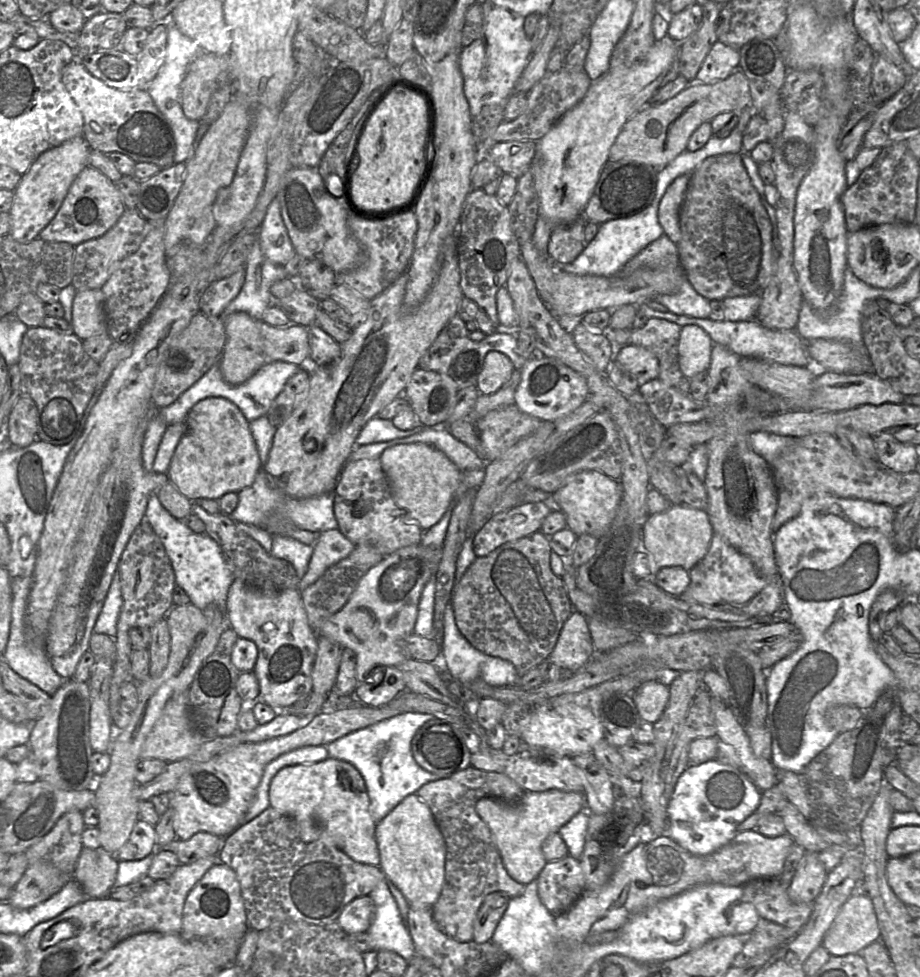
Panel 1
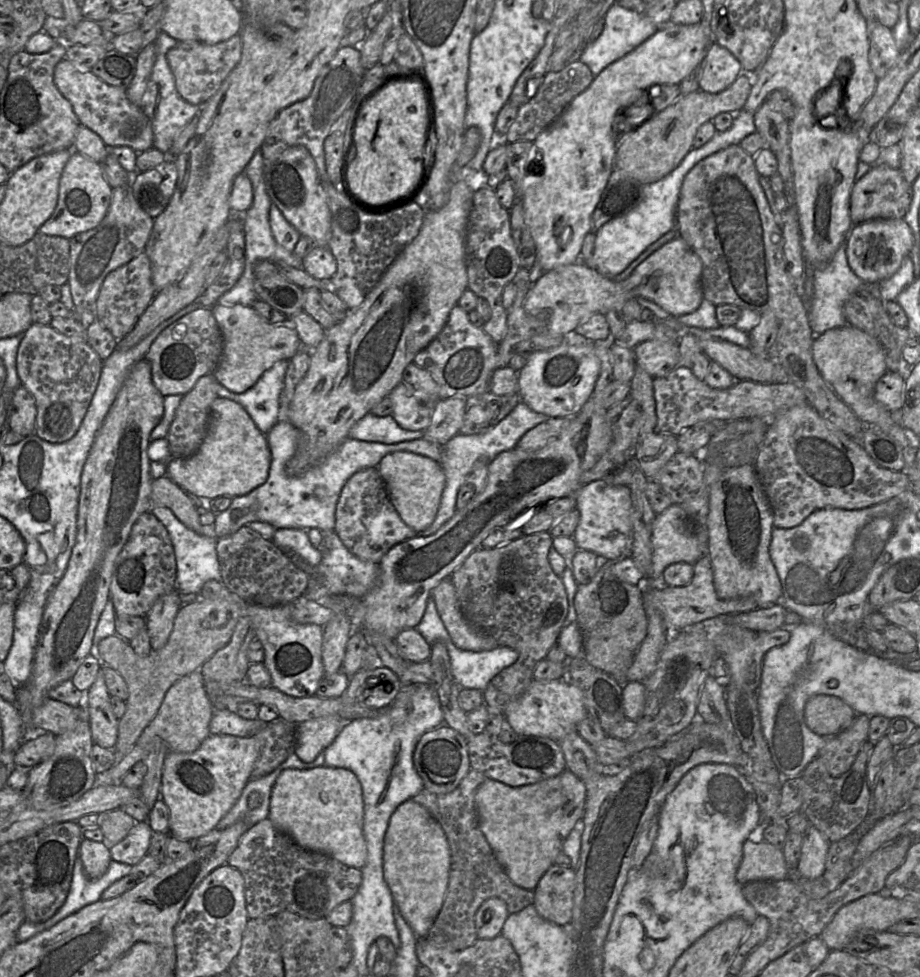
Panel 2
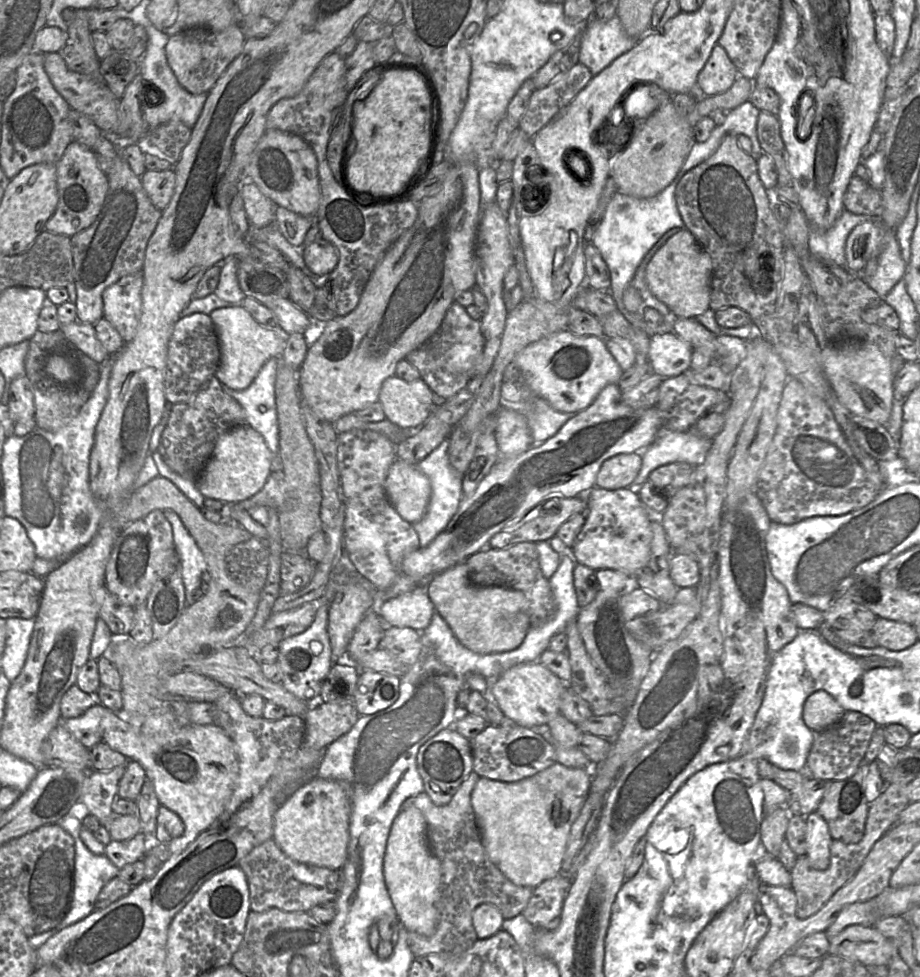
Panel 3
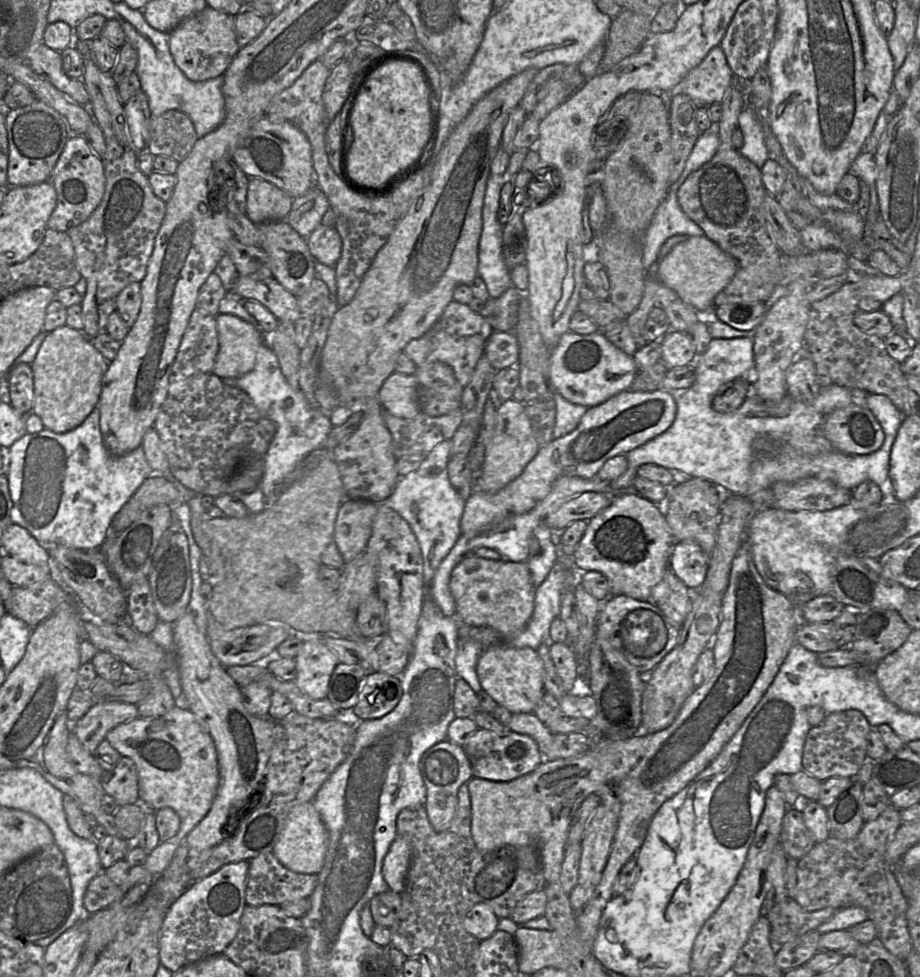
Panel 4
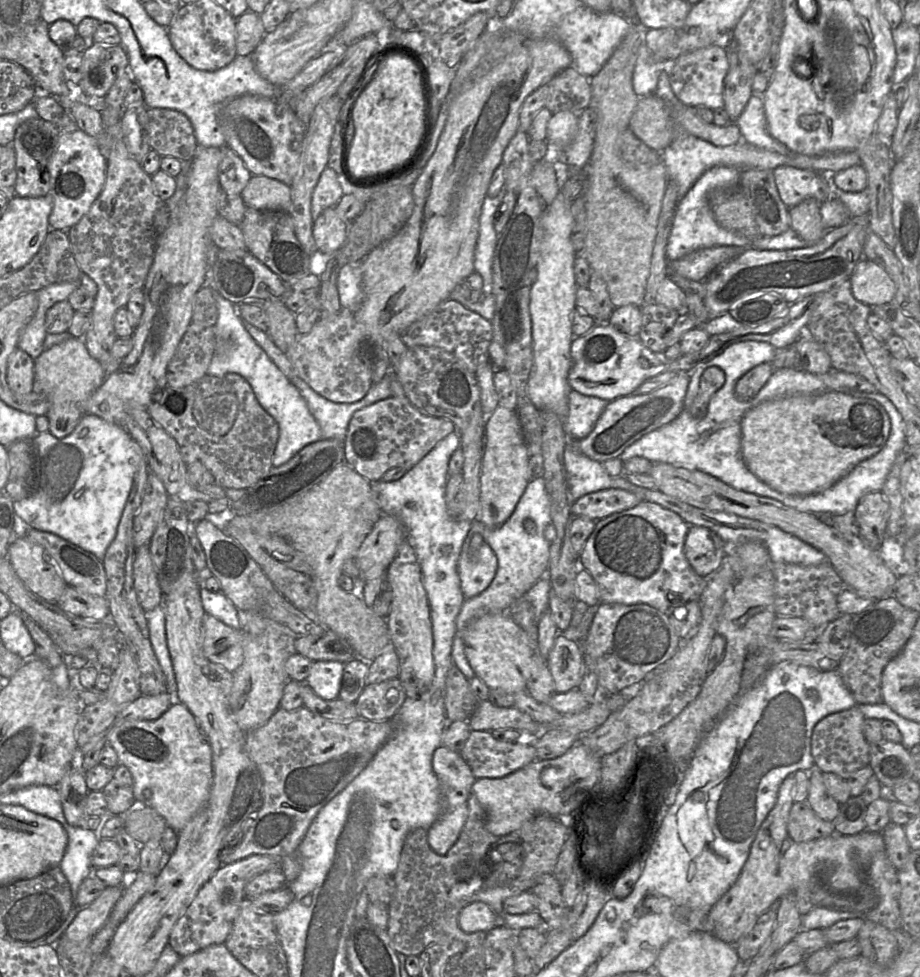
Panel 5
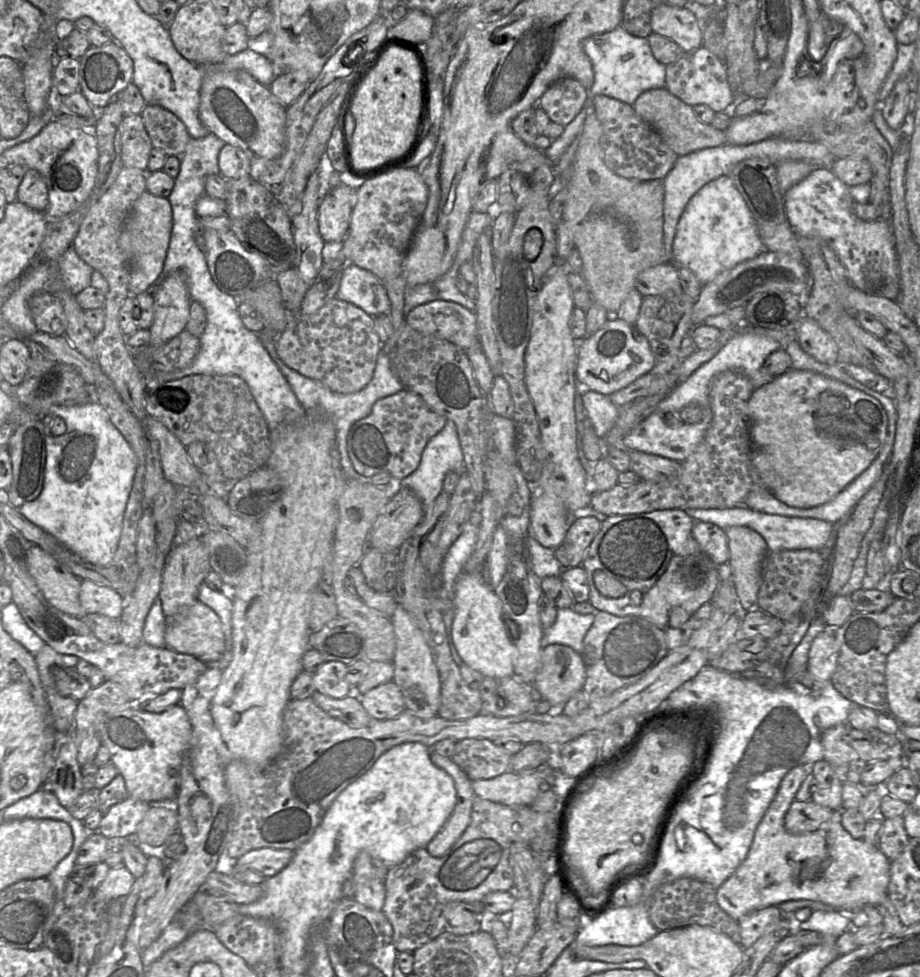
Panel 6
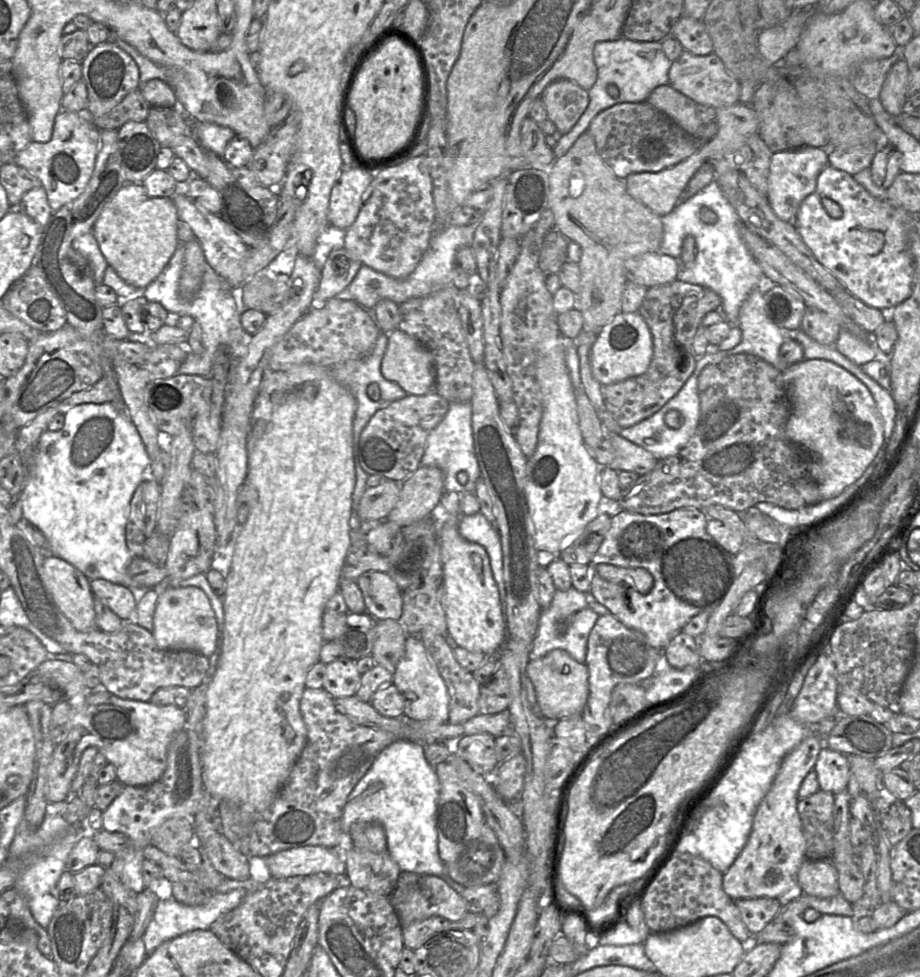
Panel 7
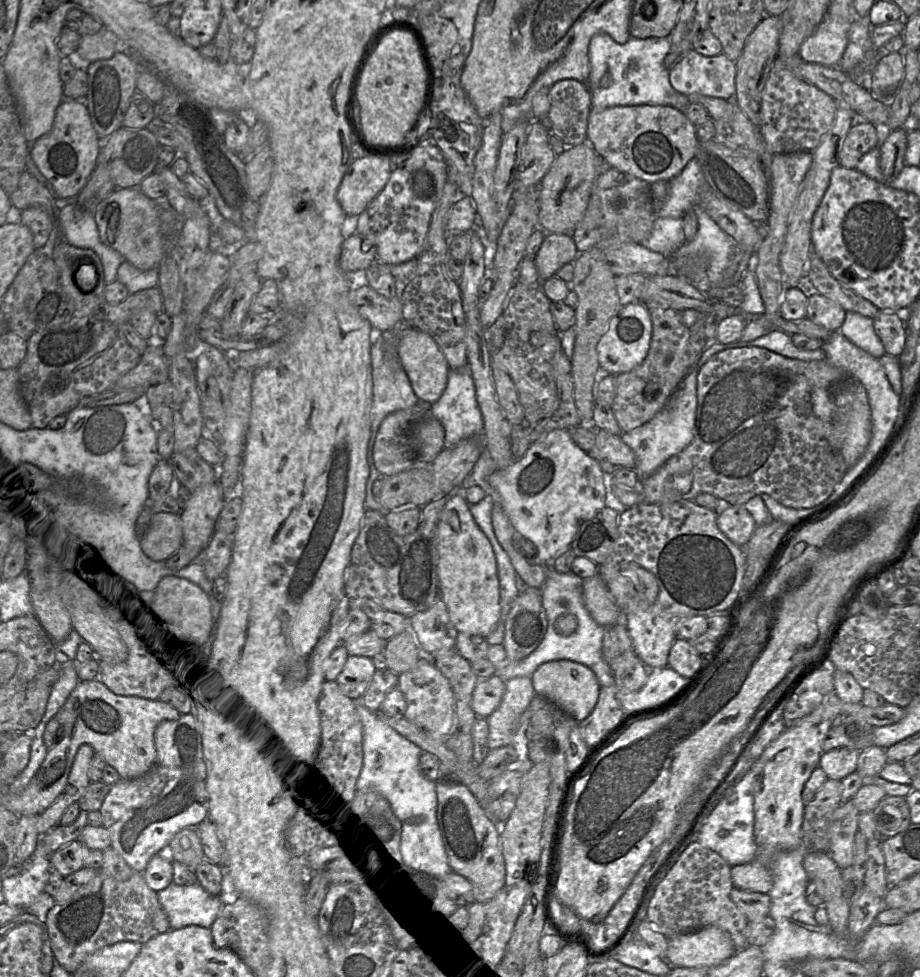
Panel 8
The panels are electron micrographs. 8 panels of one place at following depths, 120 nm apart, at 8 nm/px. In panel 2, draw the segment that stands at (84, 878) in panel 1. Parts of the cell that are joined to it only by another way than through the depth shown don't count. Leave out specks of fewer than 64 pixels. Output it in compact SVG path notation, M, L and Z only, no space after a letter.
M83 839L79 848L79 856L86 876L91 880L101 878L112 861L110 848L104 842Z

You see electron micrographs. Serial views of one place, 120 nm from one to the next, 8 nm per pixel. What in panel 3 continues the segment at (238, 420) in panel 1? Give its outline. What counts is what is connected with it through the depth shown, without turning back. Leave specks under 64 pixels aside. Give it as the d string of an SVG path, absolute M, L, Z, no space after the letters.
M249 424L240 425L218 438L212 456L195 481L195 485L205 498L219 499L224 503L238 503L252 497L263 488L271 473L272 460L273 454L263 436Z

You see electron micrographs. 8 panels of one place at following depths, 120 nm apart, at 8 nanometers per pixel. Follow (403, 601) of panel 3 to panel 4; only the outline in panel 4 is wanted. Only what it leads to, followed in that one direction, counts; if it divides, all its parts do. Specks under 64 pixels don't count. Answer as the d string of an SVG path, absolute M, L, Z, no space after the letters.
M461 535L438 567L430 585L430 596L446 616L455 616L456 613L455 601L449 589L451 572L466 554L468 552L465 552L465 535Z

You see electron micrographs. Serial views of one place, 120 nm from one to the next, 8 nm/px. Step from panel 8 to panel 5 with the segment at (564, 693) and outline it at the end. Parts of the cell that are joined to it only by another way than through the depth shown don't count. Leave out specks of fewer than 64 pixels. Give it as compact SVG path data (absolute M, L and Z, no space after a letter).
M558 634L546 660L556 693L577 689L584 672L581 644Z

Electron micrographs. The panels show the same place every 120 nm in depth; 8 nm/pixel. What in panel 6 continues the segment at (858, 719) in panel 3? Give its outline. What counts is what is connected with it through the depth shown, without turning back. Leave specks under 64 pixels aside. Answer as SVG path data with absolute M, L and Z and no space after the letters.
M845 722L821 733L823 759L831 765L842 784L859 785L866 762L849 743L850 728Z

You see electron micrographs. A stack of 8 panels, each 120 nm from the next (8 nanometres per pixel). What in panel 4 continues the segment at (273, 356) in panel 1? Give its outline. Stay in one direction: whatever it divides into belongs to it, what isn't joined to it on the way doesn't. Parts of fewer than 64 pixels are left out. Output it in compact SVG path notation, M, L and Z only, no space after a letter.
M216 315L219 350L213 374L220 378L241 377L254 368L265 334L255 325L232 315Z

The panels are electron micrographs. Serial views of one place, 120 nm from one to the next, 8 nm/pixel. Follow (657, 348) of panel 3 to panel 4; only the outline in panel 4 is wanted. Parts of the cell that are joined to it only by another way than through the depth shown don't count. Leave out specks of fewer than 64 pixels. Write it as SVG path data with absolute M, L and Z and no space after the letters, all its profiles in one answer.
M668 331L662 337L661 348L661 360L668 368L668 371L685 366L699 356L696 354L693 339L688 332Z

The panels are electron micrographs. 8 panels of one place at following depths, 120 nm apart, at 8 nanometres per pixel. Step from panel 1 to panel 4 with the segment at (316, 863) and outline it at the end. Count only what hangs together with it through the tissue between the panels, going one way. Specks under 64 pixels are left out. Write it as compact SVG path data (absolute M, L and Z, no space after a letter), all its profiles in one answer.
M273 853L261 854L249 861L248 877L246 880L246 905L282 906L286 903L308 898L318 882L317 874L300 874L285 868Z

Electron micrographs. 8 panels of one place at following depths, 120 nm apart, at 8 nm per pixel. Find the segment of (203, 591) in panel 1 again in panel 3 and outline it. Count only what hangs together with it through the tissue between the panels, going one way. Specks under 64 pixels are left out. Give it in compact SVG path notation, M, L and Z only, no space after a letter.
M163 510L164 516L172 526L175 551L180 563L185 587L186 606L196 602L194 591L201 585L203 571L207 570L204 555L196 541L184 526L181 518L172 510Z

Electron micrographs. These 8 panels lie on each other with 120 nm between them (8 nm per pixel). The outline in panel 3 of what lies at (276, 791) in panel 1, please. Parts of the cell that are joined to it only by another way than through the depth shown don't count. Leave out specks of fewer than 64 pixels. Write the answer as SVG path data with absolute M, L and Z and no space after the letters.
M316 776L276 811L273 839L293 861L341 870L347 859L351 810L351 790L347 783Z

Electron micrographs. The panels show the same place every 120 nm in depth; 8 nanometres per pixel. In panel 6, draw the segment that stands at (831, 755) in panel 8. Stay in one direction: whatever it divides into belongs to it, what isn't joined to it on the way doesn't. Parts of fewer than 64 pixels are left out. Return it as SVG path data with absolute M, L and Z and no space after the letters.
M824 759L812 765L811 801L833 811L842 811L842 782Z

